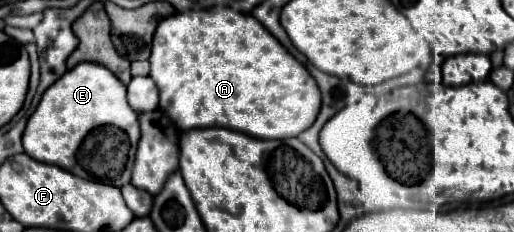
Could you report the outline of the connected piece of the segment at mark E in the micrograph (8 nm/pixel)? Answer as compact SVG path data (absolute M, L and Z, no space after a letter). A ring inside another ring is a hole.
M81 63L53 83L23 133L25 153L35 161L53 163L89 181L119 189L131 181L137 143L139 121L127 103L127 89L107 67L97 63Z

